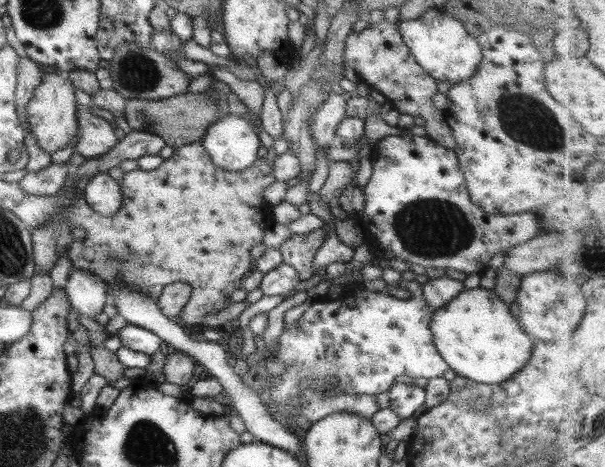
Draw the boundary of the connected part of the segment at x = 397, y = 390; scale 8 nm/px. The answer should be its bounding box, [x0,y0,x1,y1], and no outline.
[388,382,424,418]

